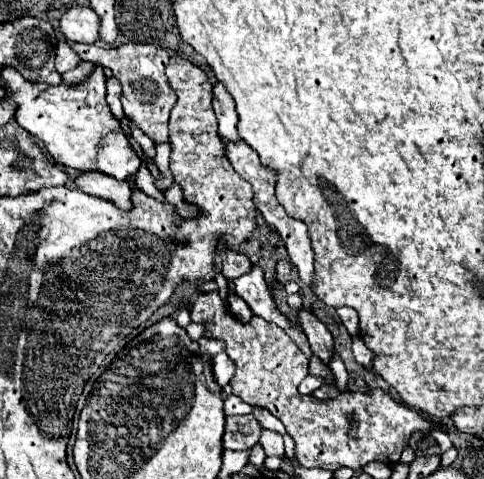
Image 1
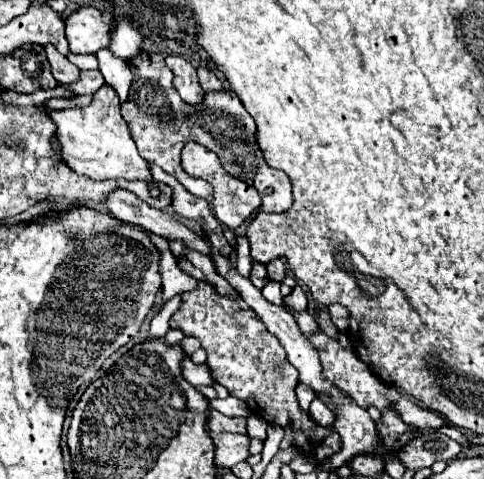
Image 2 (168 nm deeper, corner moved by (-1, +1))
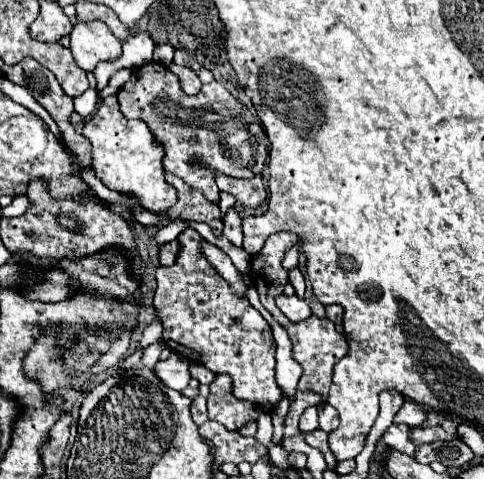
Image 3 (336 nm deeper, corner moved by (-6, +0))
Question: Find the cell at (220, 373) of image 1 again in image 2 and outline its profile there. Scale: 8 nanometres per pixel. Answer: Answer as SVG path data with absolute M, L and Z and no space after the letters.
M186 357L186 359L182 361L182 375L184 375L184 379L186 379L188 383L192 383L194 387L196 387L196 385L206 385L206 387L214 387L214 385L216 385L214 377L210 377L210 367L208 367L206 363L196 365L190 357Z

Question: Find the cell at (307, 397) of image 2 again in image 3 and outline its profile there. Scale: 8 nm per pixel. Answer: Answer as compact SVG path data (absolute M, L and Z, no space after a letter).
M311 406L311 408L307 408L305 414L301 416L301 420L299 420L299 430L301 430L303 434L307 434L307 432L313 432L315 428L317 428L317 408Z

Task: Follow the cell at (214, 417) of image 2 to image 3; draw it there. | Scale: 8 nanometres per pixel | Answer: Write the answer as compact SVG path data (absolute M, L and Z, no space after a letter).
M227 374L215 376L209 390L211 390L207 396L209 418L223 424L227 430L237 430L243 424L257 420L257 416L261 414L261 408L255 406L255 402L233 398L231 378Z

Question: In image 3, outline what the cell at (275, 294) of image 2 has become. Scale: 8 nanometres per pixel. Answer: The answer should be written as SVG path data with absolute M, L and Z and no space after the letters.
M281 294L281 296L275 298L275 302L277 302L279 310L291 322L301 322L301 320L305 320L305 318L311 316L311 308L307 306L307 302L303 298L299 300L299 296L285 296L285 294Z

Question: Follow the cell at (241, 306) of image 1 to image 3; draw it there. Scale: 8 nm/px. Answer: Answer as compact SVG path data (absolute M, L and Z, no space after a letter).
M177 240L161 244L159 246L159 264L161 266L171 266L175 262L177 254L179 254L179 242Z

